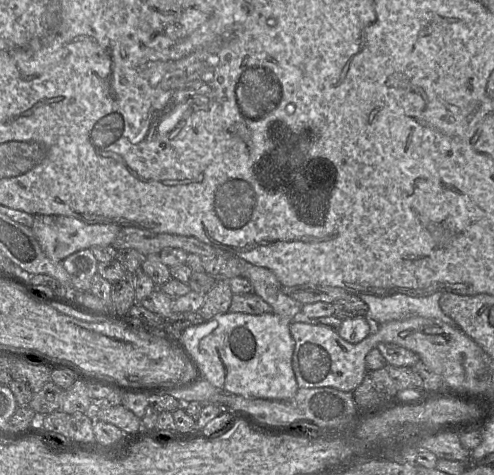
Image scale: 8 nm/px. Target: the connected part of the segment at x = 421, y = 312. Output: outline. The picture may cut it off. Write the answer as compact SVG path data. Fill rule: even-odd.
M434 292L427 296L410 296L406 294L391 294L377 296L356 294L367 304L366 318L373 324L383 324L393 320L410 317L438 319L452 327L458 324L447 316L440 308L439 300L443 292Z

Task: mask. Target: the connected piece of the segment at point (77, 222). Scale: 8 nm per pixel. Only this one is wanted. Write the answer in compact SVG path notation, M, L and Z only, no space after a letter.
M40 214L40 215L34 215L34 221L33 221L31 230L32 230L35 238L37 239L41 249L44 251L44 253L53 261L62 262L66 257L68 257L69 255L71 255L79 250L86 249L86 248L90 249L93 246L111 245L113 243L114 239L116 238L121 226L131 226L131 225L119 225L116 223L87 223L87 222L84 222L80 219L75 218L75 217L70 217L70 216L65 216L65 215L43 215L43 214Z

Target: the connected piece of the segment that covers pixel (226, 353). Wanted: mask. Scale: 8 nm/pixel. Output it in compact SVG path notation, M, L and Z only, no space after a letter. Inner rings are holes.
M226 312L184 330L181 338L200 378L221 391L247 399L292 399L299 386L292 368L295 342L290 323L274 313L252 315Z

